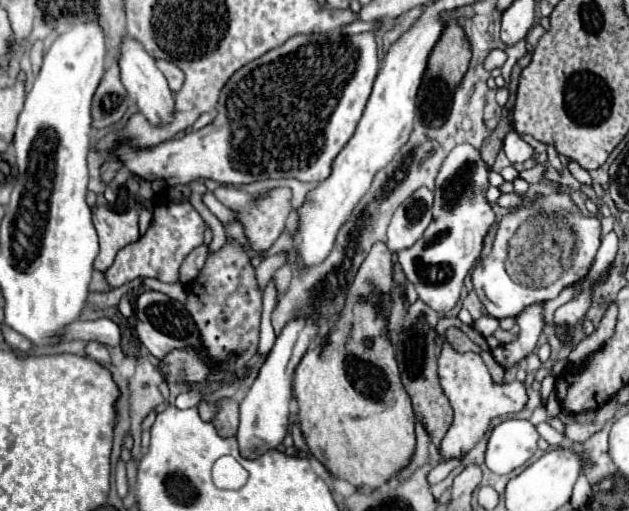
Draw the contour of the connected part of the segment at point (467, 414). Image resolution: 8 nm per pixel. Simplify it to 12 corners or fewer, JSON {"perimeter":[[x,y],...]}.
{"perimeter":[[478,353],[438,359],[454,409],[442,459],[464,457],[488,423],[528,403],[522,381],[492,383]]}

